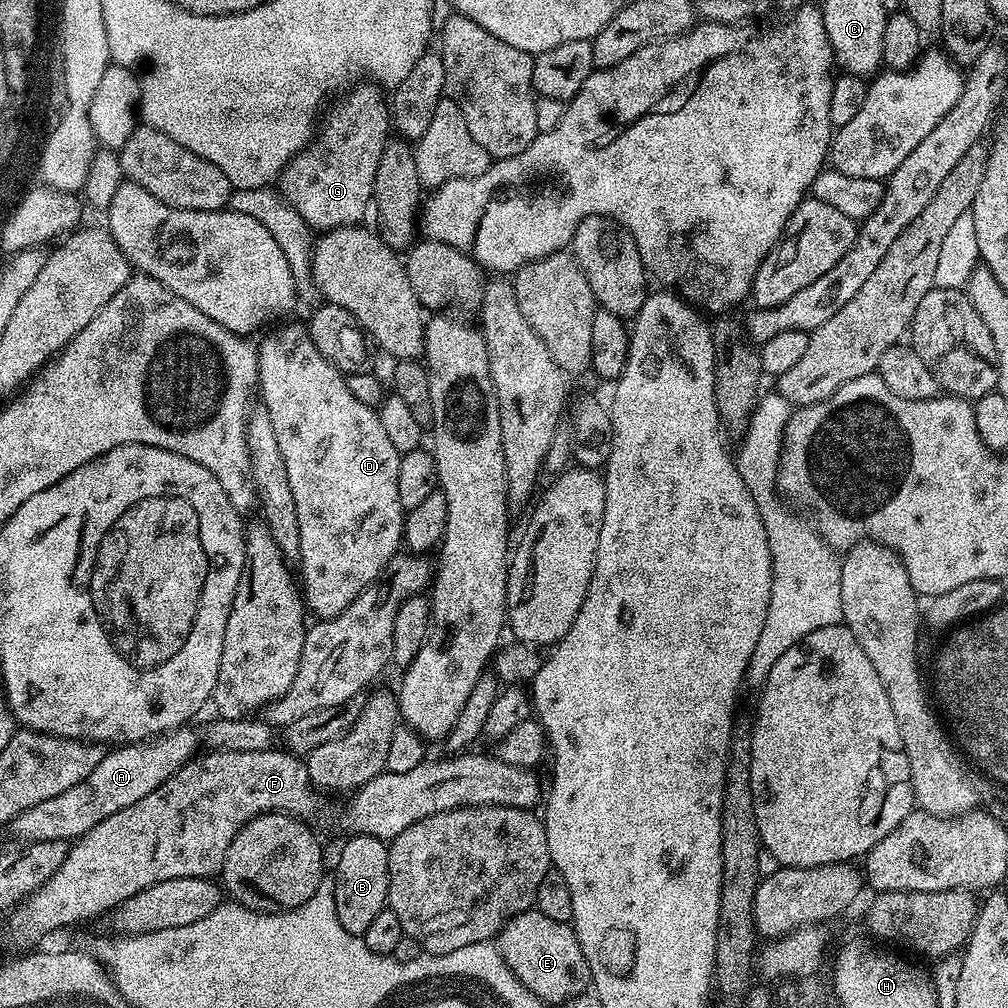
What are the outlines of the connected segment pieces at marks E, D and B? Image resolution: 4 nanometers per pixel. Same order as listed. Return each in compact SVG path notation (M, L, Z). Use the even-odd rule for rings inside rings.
M529 910L518 914L505 924L498 937L498 947L508 969L522 982L522 986L526 986L530 994L536 996L541 1005L563 1006L573 996L582 996L589 991L592 983L590 966L586 962L586 954L582 954L582 946L571 923L559 924L554 922L554 918L546 918L546 914Z
M284 322L273 327L269 331L273 332L264 341L259 341L256 353L260 367L258 396L259 399L264 399L262 411L270 414L270 422L274 426L274 434L278 437L278 446L282 450L282 459L286 461L286 478L290 478L290 490L294 494L294 506L298 513L298 539L302 542L298 561L298 567L300 567L300 572L298 568L298 584L302 589L302 597L307 611L311 615L313 612L313 617L329 620L342 614L342 610L346 610L346 606L350 606L350 602L354 602L354 598L358 598L358 594L362 594L362 590L366 590L366 586L379 580L386 570L386 566L401 551L406 515L402 502L398 502L398 466L402 453L394 450L394 445L391 444L386 429L383 428L380 421L379 411L370 406L362 406L362 402L358 402L358 398L354 398L354 394L350 394L350 386L345 373L332 365L326 358L322 358L322 354L318 354L318 346L314 346L307 327L303 323L288 323L292 322Z
M359 834L349 835L347 839L336 860L336 881L330 884L330 891L334 894L336 923L346 926L350 934L363 937L370 922L374 922L374 918L378 918L378 914L382 914L382 910L388 907L388 844L373 836Z

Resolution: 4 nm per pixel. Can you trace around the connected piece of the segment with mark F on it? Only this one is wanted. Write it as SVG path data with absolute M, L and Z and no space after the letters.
M212 750L197 755L196 759L182 766L182 770L166 778L158 790L150 790L150 794L134 802L134 806L126 806L126 810L118 810L118 814L110 814L110 818L98 822L98 826L69 847L62 866L46 879L45 884L14 908L11 913L13 942L24 948L20 950L32 950L43 936L59 928L68 928L79 920L92 920L103 912L111 913L119 904L126 902L126 898L158 882L166 882L170 878L215 877L224 867L230 842L234 842L237 834L263 812L287 812L290 816L312 822L320 812L322 796L310 778L307 763L288 750L276 751Z

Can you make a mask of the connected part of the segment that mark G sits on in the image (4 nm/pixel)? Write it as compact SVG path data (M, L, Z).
M357 83L345 100L323 113L324 121L322 116L312 141L278 177L280 196L317 233L359 225L363 221L360 219L370 212L378 158L382 158L382 150L390 139L390 104L385 93L383 96L379 91L383 92L375 83Z

